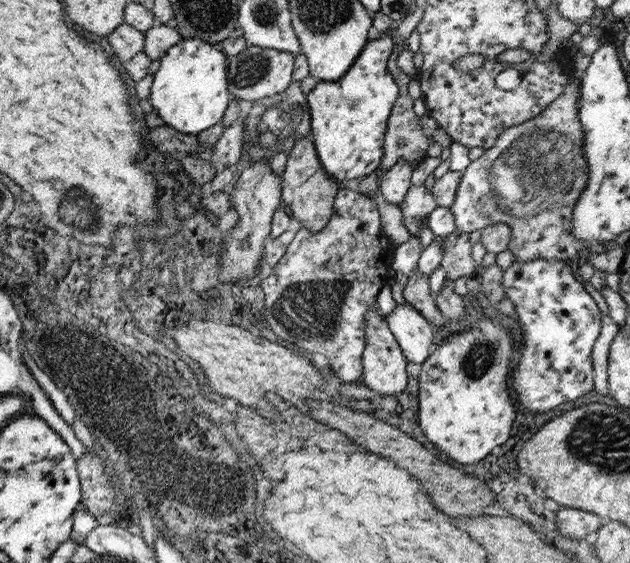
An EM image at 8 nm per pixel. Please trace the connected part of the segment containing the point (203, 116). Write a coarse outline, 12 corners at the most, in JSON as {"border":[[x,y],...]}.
{"border":[[180,38],[148,94],[163,125],[197,134],[229,104],[226,56]]}

